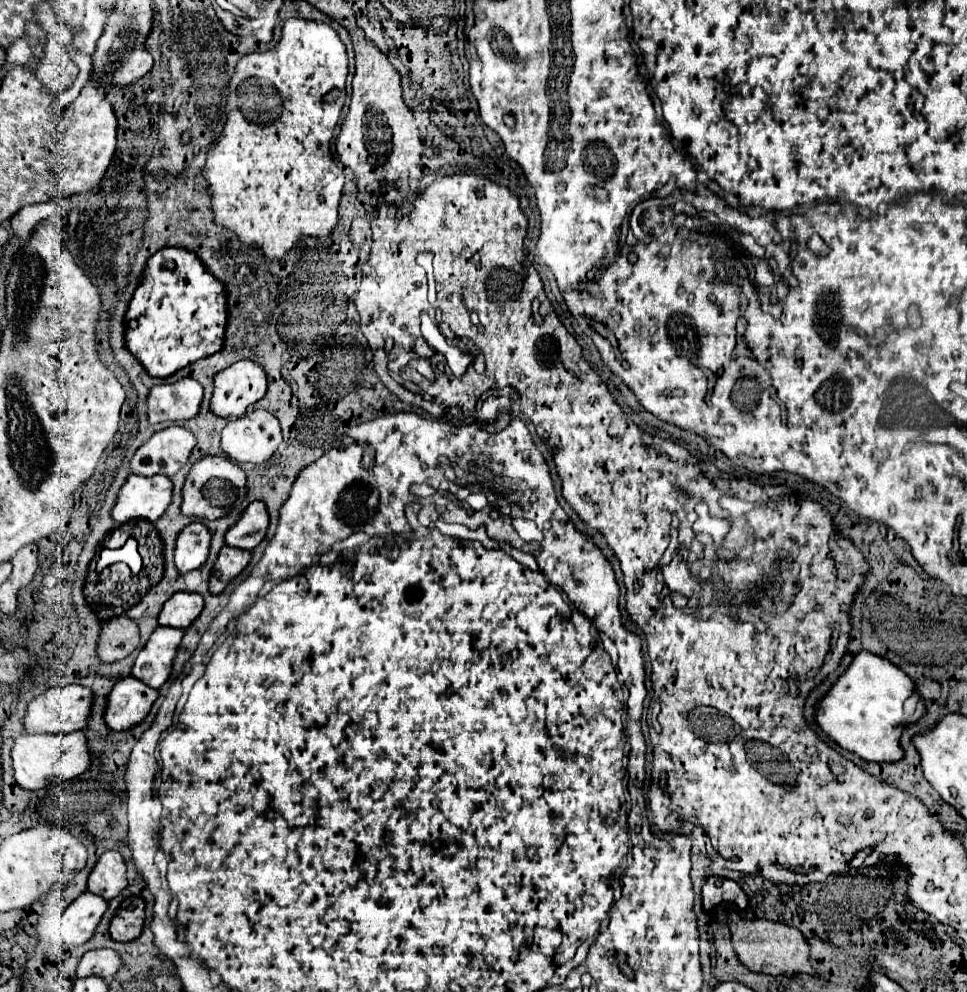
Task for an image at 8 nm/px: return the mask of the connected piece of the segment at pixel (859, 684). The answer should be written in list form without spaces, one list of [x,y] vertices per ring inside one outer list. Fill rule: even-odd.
[[[863,650],[821,700],[817,724],[843,750],[855,752],[867,762],[897,762],[903,758],[903,730],[925,716],[925,702],[917,704],[915,710],[905,710],[905,702],[913,696],[913,692],[913,680],[909,680],[901,668]]]

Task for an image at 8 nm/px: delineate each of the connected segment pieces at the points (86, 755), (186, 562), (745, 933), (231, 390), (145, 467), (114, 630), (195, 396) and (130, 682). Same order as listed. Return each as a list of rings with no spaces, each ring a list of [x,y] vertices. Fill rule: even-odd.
[[[83,732],[71,734],[21,734],[13,746],[13,770],[15,780],[25,790],[45,788],[51,780],[71,780],[85,774],[93,764],[93,750],[87,744]]]
[[[193,522],[177,538],[175,548],[175,566],[181,574],[187,574],[195,568],[201,568],[209,556],[211,532],[201,522]]]
[[[731,916],[729,920],[731,934],[733,934],[733,946],[739,954],[739,960],[753,972],[771,974],[771,976],[795,976],[795,974],[815,974],[809,962],[809,944],[797,928],[769,922],[765,918],[761,920],[743,920],[737,916]]]
[[[251,360],[235,362],[215,376],[211,410],[217,416],[243,416],[249,406],[267,392],[267,374],[263,366]]]
[[[169,426],[155,432],[149,442],[145,442],[133,456],[131,468],[135,474],[153,476],[177,474],[189,460],[197,438],[183,426]]]
[[[119,616],[109,620],[99,636],[97,654],[103,662],[117,662],[127,658],[139,646],[139,628],[133,620]]]
[[[183,378],[175,384],[153,386],[147,398],[149,422],[179,422],[197,416],[203,400],[203,386],[193,378]]]
[[[133,676],[119,680],[109,696],[109,704],[105,710],[105,722],[111,730],[123,732],[137,724],[141,724],[153,702],[159,698],[159,690],[149,688],[141,680]]]

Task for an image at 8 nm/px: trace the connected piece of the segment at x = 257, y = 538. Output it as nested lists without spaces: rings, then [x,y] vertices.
[[[253,502],[243,512],[239,522],[229,528],[225,542],[241,550],[255,550],[263,542],[267,528],[269,528],[269,514],[267,514],[265,504]]]

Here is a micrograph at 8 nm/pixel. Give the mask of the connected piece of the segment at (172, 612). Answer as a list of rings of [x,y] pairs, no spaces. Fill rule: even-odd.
[[[177,592],[165,602],[165,606],[159,614],[159,624],[171,626],[171,628],[187,628],[201,614],[203,606],[205,606],[205,602],[199,594]]]

